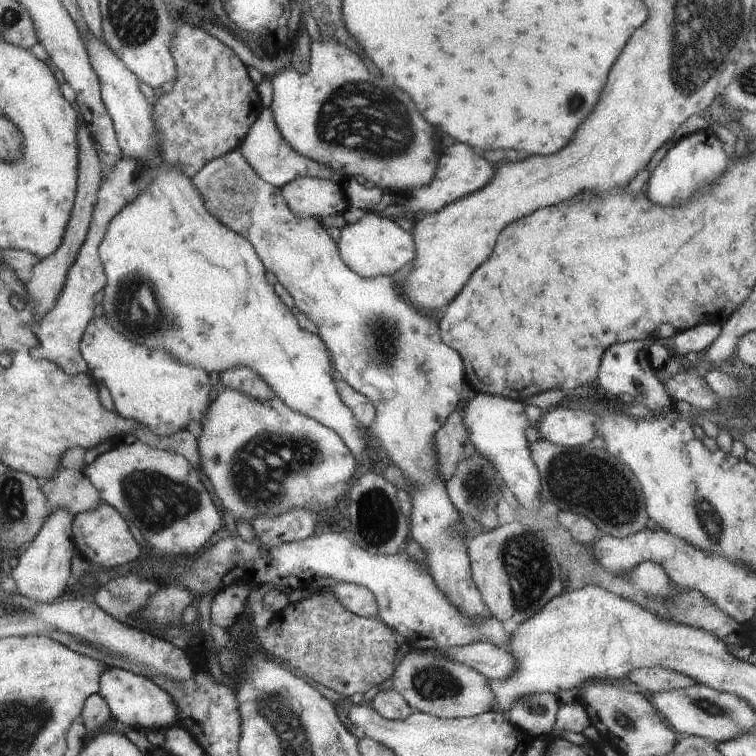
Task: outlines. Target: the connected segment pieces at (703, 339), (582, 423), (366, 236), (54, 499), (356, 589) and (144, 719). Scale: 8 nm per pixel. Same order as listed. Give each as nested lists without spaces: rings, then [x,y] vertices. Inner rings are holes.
[[[714,323],[700,324],[674,336],[674,350],[678,354],[687,355],[696,352],[703,355],[721,334],[721,326]]]
[[[559,407],[546,411],[535,428],[542,440],[558,446],[576,447],[596,438],[598,432],[594,420],[596,418],[590,412]]]
[[[374,211],[366,212],[354,224],[341,229],[336,248],[344,264],[362,278],[399,277],[416,258],[411,233],[400,228],[393,218],[385,218]]]
[[[60,467],[58,473],[42,486],[46,500],[54,510],[68,510],[70,514],[90,512],[102,504],[100,492],[81,472]]]
[[[339,583],[334,586],[326,586],[322,589],[324,592],[330,592],[336,602],[351,614],[363,618],[377,618],[378,604],[376,598],[364,588],[364,586],[353,583]]]
[[[108,667],[108,670],[104,670],[100,676],[99,686],[98,693],[106,700],[111,716],[129,726],[130,729],[148,732],[151,728],[158,728],[166,731],[178,722],[178,708],[172,696],[162,688],[158,688],[146,676],[117,667]]]

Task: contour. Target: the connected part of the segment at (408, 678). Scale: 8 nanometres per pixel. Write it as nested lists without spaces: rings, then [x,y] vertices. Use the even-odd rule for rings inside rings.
[[[436,651],[408,652],[395,669],[390,689],[398,692],[414,711],[444,719],[476,717],[496,708],[496,698],[488,678],[466,664],[452,662]]]

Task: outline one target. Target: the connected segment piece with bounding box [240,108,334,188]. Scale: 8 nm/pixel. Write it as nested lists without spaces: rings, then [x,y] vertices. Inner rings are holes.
[[[263,108],[262,112],[260,112],[257,120],[252,124],[250,130],[248,130],[248,135],[244,138],[240,148],[242,156],[248,160],[248,164],[252,166],[256,174],[262,180],[268,182],[268,184],[276,186],[276,188],[282,188],[298,177],[331,180],[334,173],[332,168],[328,168],[324,164],[318,164],[318,162],[302,156],[300,152],[292,150],[290,144],[282,138],[282,134],[279,134],[278,128],[274,123],[272,110],[269,110],[269,108]]]

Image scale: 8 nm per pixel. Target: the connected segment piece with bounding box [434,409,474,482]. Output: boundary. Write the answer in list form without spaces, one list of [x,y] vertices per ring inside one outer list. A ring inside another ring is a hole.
[[[454,410],[444,426],[442,426],[436,436],[434,436],[434,448],[436,448],[436,460],[438,460],[438,472],[444,482],[454,476],[456,464],[474,450],[474,446],[469,442],[468,430],[464,426],[463,415],[459,410]]]

